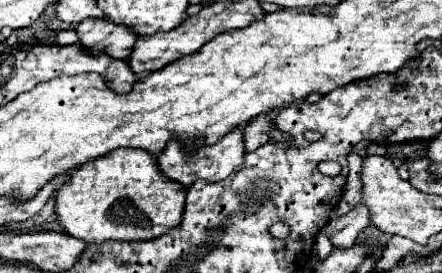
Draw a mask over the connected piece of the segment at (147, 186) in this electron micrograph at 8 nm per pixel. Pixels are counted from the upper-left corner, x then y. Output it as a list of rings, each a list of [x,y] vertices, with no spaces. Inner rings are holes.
[[[115,149],[67,177],[55,195],[55,215],[63,231],[85,243],[149,241],[179,225],[185,187],[161,175],[155,157],[141,149]]]

